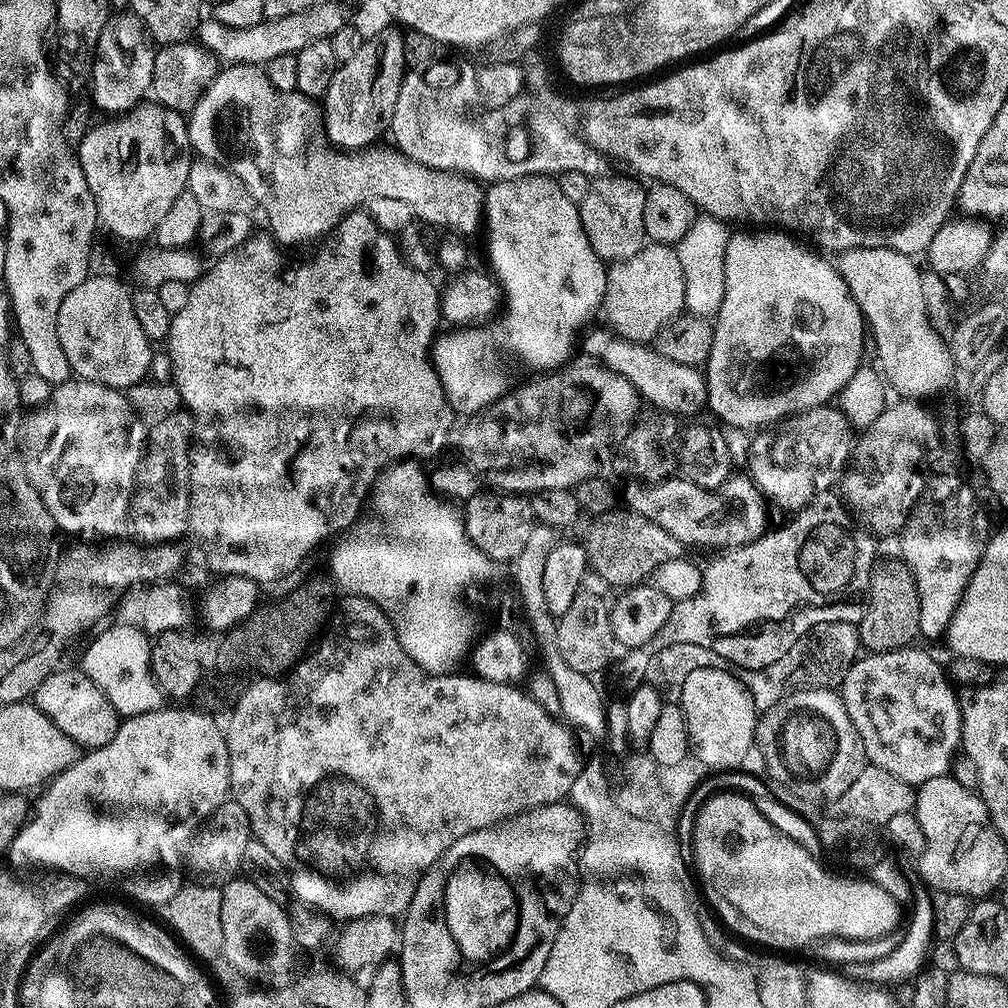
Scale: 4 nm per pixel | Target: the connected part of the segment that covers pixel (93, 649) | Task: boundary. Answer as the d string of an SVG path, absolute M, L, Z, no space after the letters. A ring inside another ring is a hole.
M131 622L118 623L122 624L116 624L105 632L95 633L97 636L89 642L88 649L84 652L82 671L97 684L102 694L106 694L121 717L153 712L155 708L161 707L162 693L153 683L149 637Z

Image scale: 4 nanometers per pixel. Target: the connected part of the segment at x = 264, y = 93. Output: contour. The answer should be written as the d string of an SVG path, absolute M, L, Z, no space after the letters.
M229 64L221 67L217 71L216 77L210 82L210 86L202 94L202 98L198 98L198 102L192 107L191 112L187 113L186 119L193 153L199 159L209 160L226 170L230 170L230 174L234 174L244 183L246 190L253 198L255 207L257 209L261 208L264 211L264 216L268 219L269 229L267 228L267 231L270 233L272 239L276 241L277 245L304 244L307 240L318 239L319 236L321 238L327 237L336 231L336 227L340 225L341 220L349 212L357 211L361 206L367 206L374 198L399 198L402 202L407 202L413 217L421 225L429 226L428 224L433 224L436 228L445 228L448 232L457 232L455 235L460 238L467 238L466 236L474 235L485 223L484 198L486 192L482 187L481 181L474 180L471 176L463 176L461 172L447 172L446 170L427 168L418 162L414 162L410 157L403 156L399 150L393 150L391 147L388 149L380 148L381 146L373 146L363 150L352 151L332 147L332 144L328 141L328 135L324 133L324 118L317 101L303 96L301 92L274 90L274 86L270 82L268 75L264 73L263 67L255 64Z

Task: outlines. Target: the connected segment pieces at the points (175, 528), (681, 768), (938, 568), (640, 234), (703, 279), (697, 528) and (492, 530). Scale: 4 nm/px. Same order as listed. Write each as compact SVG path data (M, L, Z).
M181 410L174 414L169 414L167 418L155 421L147 433L146 457L142 466L142 473L138 478L138 489L134 494L130 513L131 531L133 533L136 531L141 536L139 539L145 545L151 546L176 542L181 539L180 535L183 532L187 533L189 531L190 494L188 493L188 483L190 482L190 470L192 469L192 456L190 453L194 448L192 439L195 431L196 424L192 420L192 416L187 410Z
M647 754L641 756L641 760L636 761L628 772L628 785L624 788L622 807L634 814L634 818L642 818L642 822L650 822L669 834L675 833L676 823L679 822L688 799L695 794L704 775L709 775L710 769L706 762L691 754L682 758L682 762L677 762L675 766L662 766Z
M933 475L902 529L902 559L914 574L920 599L920 636L936 640L947 633L966 586L988 545L988 516L976 505L968 484L956 476Z
M615 174L593 179L590 194L586 194L586 199L578 205L582 230L586 230L586 238L594 254L598 254L602 261L615 262L634 258L645 246L644 211L648 193L645 185L640 185L641 181L636 180Z
M697 215L690 230L674 245L678 262L682 264L682 274L686 278L686 298L684 306L689 316L715 317L722 306L722 298L726 294L726 246L730 239L729 225L723 220L715 220L712 216Z
M669 478L659 482L628 482L622 488L622 500L629 509L642 518L650 518L662 530L674 534L678 542L686 546L692 544L728 544L724 546L739 546L748 544L751 540L764 535L764 504L765 497L751 479L744 478L736 484L736 505L727 508L720 504L716 508L717 493L711 488L698 486L693 480L687 478Z
M481 490L468 499L462 508L462 519L468 541L492 562L510 562L518 558L518 554L525 549L526 542L530 539L530 530L534 530L536 525L532 501L527 495L495 490Z

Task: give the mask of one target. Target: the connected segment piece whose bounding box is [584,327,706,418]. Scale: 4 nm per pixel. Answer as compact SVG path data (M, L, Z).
M607 327L596 328L584 340L584 348L589 352L593 361L599 362L611 372L622 374L630 386L634 386L641 401L648 400L653 407L661 411L671 411L676 415L687 418L695 414L706 404L706 376L700 368L682 366L682 362L673 362L666 358L655 347L646 344L635 344L626 338L616 335Z

